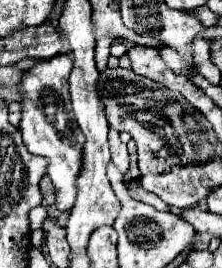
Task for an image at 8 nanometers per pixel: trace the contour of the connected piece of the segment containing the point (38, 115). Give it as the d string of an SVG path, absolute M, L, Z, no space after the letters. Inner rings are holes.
M58 54L50 60L42 60L32 70L28 70L26 76L22 78L22 84L20 84L20 90L24 92L24 98L26 98L22 102L20 132L22 132L22 138L24 138L28 152L48 158L46 174L52 178L52 184L54 184L54 190L56 190L56 208L60 212L70 212L74 202L76 202L76 192L78 192L76 190L76 178L80 176L80 170L82 170L82 148L84 148L84 142L86 142L82 130L78 128L74 112L70 110L70 92L68 92L70 72L72 72L72 58L66 56L66 54Z

